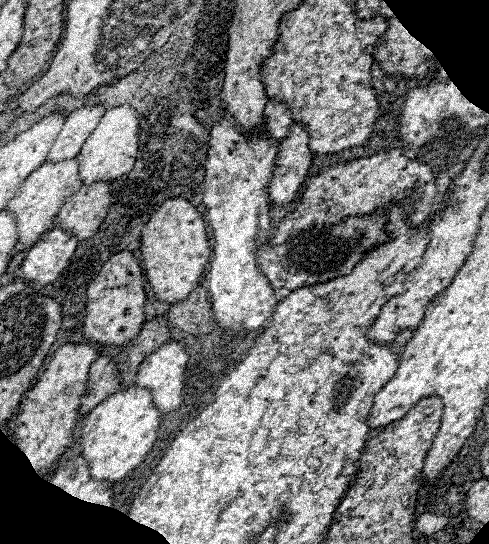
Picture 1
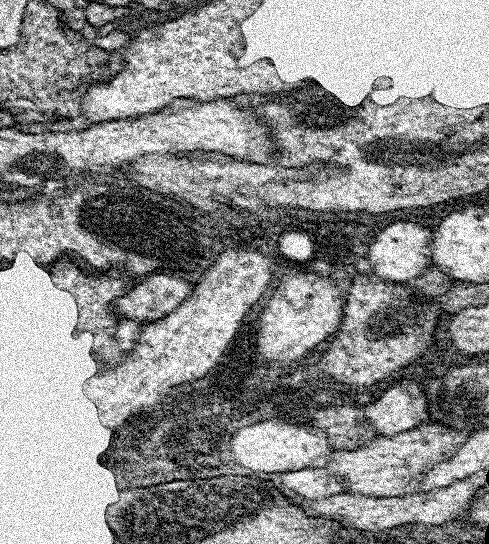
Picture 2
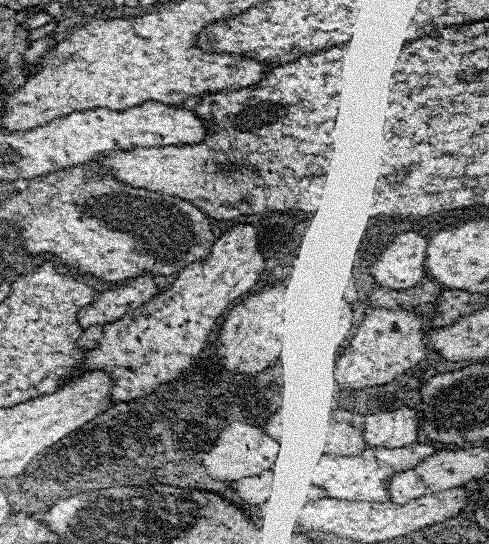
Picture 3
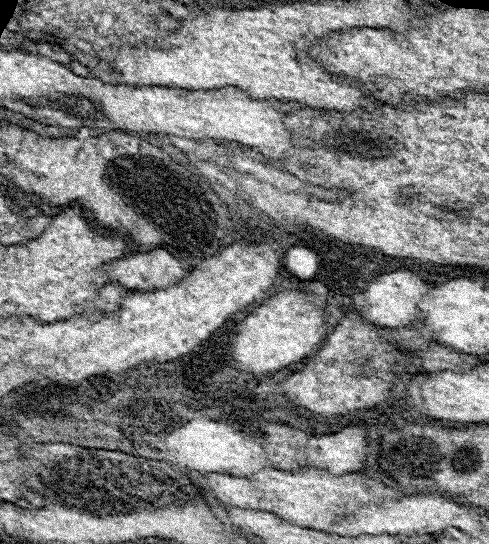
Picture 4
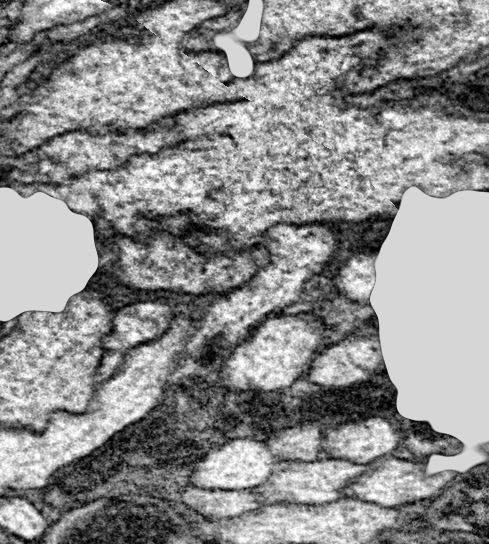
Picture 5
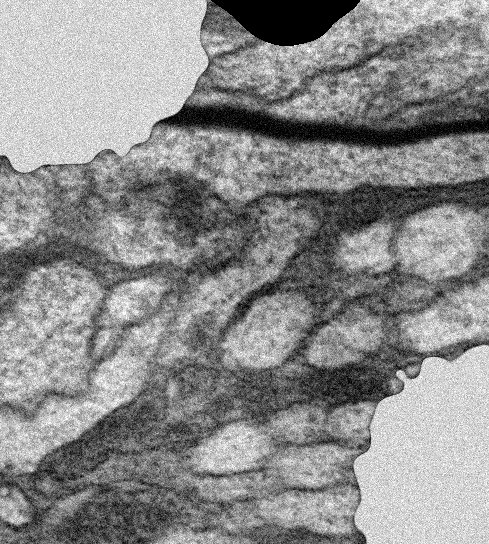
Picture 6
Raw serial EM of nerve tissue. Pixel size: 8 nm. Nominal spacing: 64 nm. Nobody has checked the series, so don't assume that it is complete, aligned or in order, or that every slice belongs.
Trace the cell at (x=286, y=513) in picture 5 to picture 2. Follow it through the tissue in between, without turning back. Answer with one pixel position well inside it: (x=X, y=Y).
(x=369, y=513)

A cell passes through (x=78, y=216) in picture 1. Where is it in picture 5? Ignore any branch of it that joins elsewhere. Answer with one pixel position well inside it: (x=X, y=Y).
(x=303, y=445)

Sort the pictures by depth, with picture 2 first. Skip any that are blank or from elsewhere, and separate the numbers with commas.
2, 4, 3, 1, 6, 5

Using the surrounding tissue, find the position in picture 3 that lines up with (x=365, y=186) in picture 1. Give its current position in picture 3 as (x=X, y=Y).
(x=82, y=238)

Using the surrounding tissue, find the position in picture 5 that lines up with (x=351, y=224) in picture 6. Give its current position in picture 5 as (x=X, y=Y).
(x=361, y=251)

